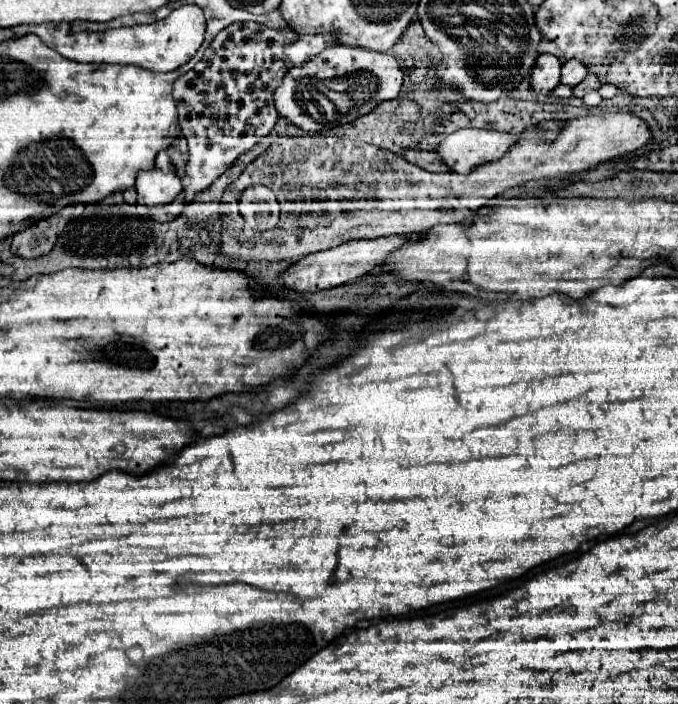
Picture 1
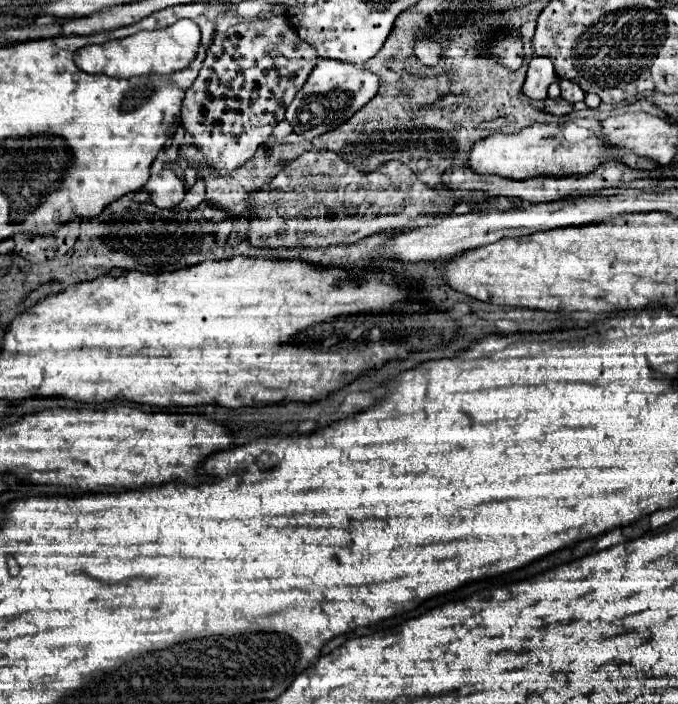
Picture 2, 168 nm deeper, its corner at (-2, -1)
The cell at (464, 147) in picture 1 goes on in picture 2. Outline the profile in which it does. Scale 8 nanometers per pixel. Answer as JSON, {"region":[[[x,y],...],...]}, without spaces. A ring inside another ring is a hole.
{"region":[[[574,118],[560,124],[532,124],[514,134],[492,134],[472,144],[468,152],[468,166],[476,174],[496,174],[504,178],[532,178],[532,176],[568,176],[568,174],[586,174],[592,172],[606,160],[616,160],[626,166],[654,170],[658,168],[656,162],[638,160],[630,152],[610,152],[602,144],[600,136],[600,122],[588,118]]]}

